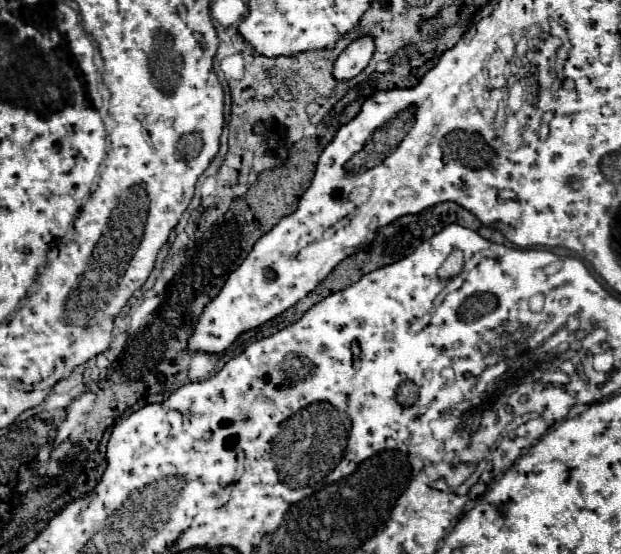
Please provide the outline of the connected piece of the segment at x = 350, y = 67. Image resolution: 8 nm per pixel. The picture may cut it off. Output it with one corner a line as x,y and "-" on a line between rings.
362,35
358,39
354,39
336,59
334,63
334,77
336,79
350,79
354,75
358,75
368,61
372,59
374,53
374,37
372,35

